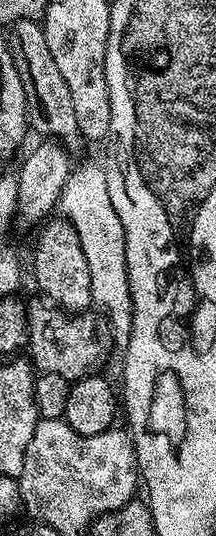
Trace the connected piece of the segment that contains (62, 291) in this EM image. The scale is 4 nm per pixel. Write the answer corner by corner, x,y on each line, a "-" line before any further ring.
57,220
46,227
38,238
38,247
34,250
34,278
46,298
55,302
55,307
66,312
86,312
91,309
92,276
80,236
74,227
65,220

